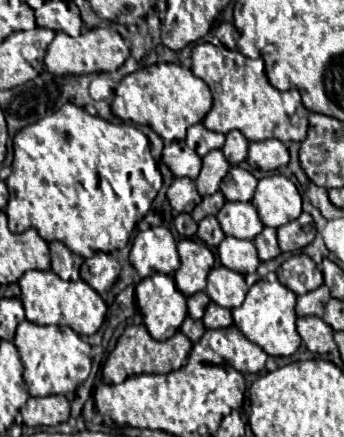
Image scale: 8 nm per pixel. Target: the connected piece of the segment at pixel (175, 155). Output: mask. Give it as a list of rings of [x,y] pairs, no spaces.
[[[168,142],[162,152],[162,162],[172,170],[174,176],[186,178],[196,178],[202,168],[202,158],[184,142]]]

